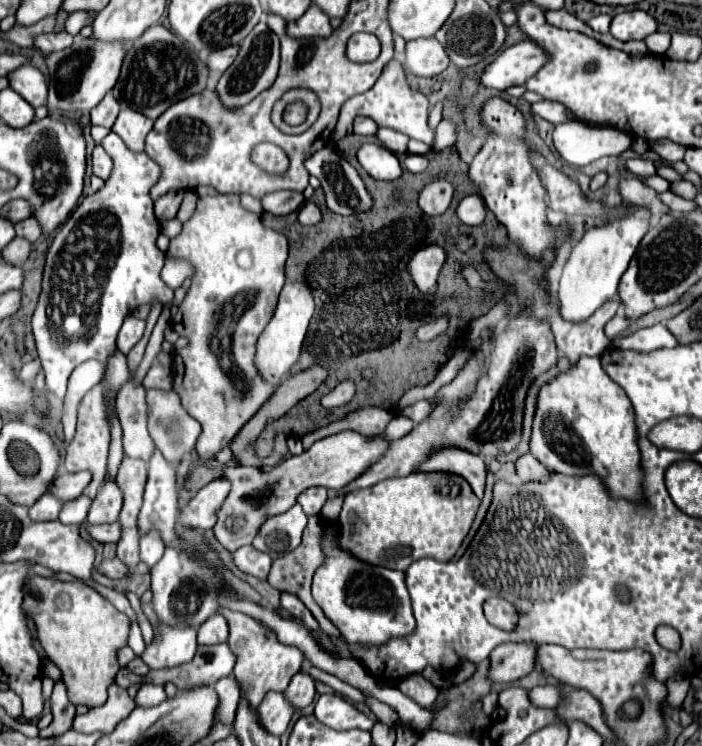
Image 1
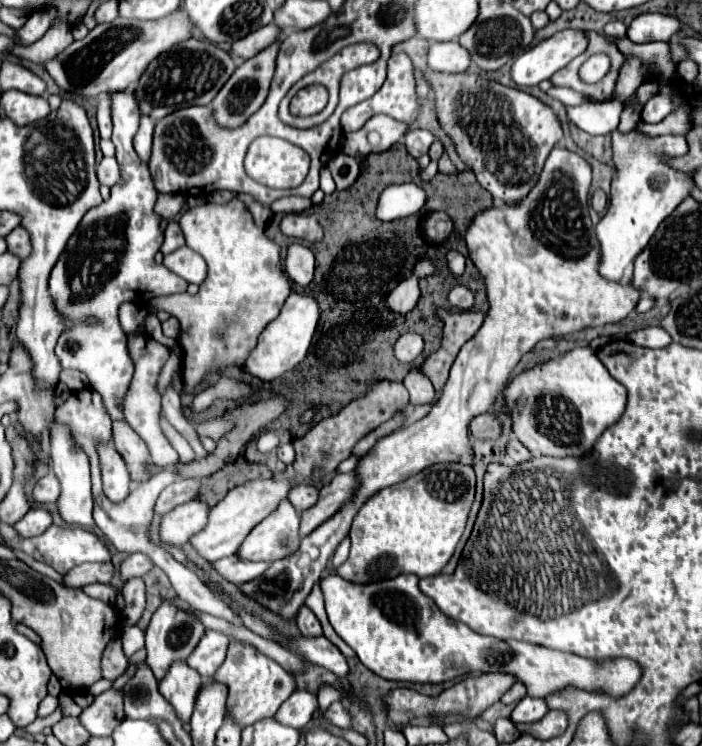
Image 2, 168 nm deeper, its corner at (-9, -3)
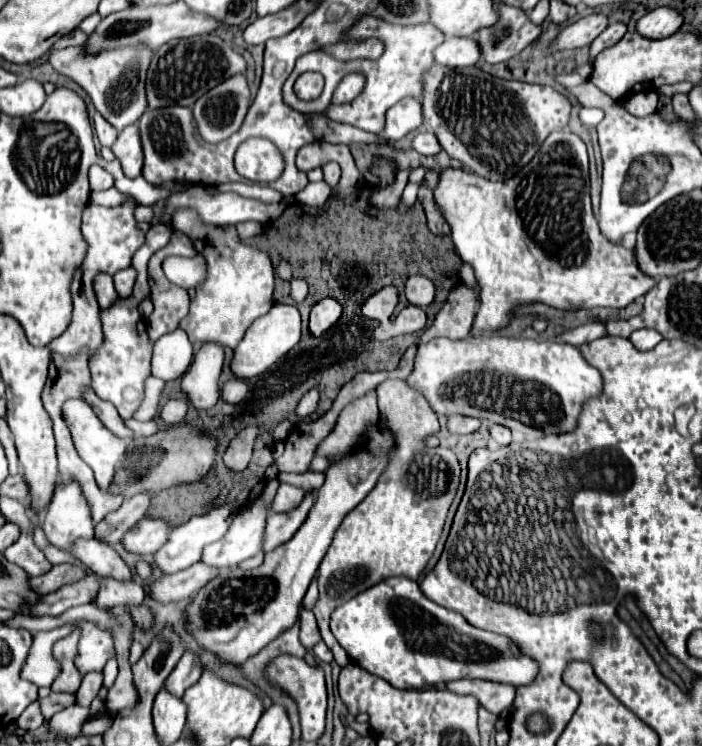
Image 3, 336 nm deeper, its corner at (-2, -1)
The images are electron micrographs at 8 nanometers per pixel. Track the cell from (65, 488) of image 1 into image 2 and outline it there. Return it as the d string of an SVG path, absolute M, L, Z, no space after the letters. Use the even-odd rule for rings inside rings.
M48 473L46 477L42 477L32 489L32 499L36 503L54 503L58 495L60 495L60 483L54 473Z

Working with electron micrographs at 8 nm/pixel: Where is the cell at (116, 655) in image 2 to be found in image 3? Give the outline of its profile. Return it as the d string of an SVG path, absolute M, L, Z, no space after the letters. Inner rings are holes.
M101 671L87 673L87 677L83 677L83 683L77 691L77 703L83 707L89 707L91 701L97 697L101 685L103 685L103 673Z

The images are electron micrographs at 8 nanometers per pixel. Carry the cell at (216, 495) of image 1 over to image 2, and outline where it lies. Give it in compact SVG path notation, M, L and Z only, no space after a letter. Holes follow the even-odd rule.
M192 499L190 503L174 507L174 511L162 515L160 539L162 543L180 547L188 543L192 533L198 533L206 525L206 519L208 519L208 505L198 499Z

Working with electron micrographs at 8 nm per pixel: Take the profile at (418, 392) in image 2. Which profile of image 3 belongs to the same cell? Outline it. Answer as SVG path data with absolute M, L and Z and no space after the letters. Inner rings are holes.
M387 379L377 387L377 393L371 391L347 405L339 415L335 425L337 429L333 429L331 437L323 441L317 455L351 455L359 443L359 437L365 435L365 427L373 427L377 421L387 425L387 429L393 433L395 443L399 445L399 457L389 465L375 489L353 511L347 513L329 547L329 553L319 565L319 599L313 613L325 645L331 649L341 667L345 667L351 659L329 631L331 611L381 579L399 575L417 579L421 575L441 539L447 511L455 499L461 479L461 467L451 449L427 449L425 445L419 445L419 437L439 431L439 421L423 393L413 389L407 381Z

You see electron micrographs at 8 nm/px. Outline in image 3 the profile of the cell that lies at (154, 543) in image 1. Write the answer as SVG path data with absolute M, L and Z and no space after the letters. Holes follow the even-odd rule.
M89 575L83 581L71 583L71 585L63 585L61 589L43 595L43 601L39 601L39 605L35 605L35 615L61 615L63 611L75 607L75 605L83 605L83 603L91 603L93 597L99 593L99 577L97 575Z

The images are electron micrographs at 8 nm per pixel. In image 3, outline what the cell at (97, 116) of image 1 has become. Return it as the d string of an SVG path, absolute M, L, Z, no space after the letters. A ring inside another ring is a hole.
M95 113L95 117L93 117L93 127L95 127L95 133L97 133L101 145L111 147L111 145L115 143L115 139L117 139L117 131L115 131L115 129L113 129L113 127L111 127L99 113Z

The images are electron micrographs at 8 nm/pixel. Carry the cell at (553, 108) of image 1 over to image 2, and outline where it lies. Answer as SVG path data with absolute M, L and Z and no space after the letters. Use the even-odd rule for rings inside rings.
M614 99L602 103L588 101L580 107L568 107L568 117L590 135L608 135L610 129L618 127L622 109L624 105Z

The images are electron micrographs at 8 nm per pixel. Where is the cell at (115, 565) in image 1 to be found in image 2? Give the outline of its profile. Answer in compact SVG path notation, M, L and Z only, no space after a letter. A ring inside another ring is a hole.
M82 563L64 575L64 587L80 589L90 583L110 583L114 577L112 563Z

